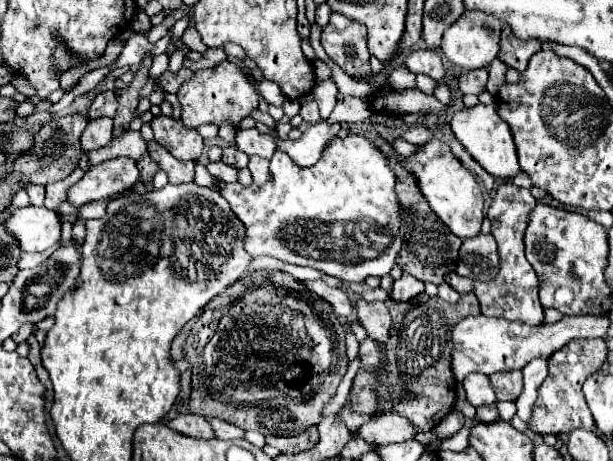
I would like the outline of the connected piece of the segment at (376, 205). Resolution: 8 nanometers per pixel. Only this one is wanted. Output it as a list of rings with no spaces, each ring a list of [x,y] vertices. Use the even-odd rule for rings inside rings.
[[[333,136],[329,140],[327,152],[315,166],[299,168],[291,158],[275,150],[271,158],[273,180],[267,184],[241,186],[239,182],[225,184],[209,174],[203,164],[195,164],[195,184],[219,192],[239,216],[245,226],[245,250],[255,256],[271,256],[287,264],[317,268],[329,276],[335,276],[343,282],[363,282],[367,276],[385,276],[395,266],[395,258],[401,250],[399,234],[399,214],[401,206],[395,196],[397,176],[389,168],[389,160],[375,150],[375,146],[363,136]],[[339,222],[345,222],[347,228],[339,228]]]

